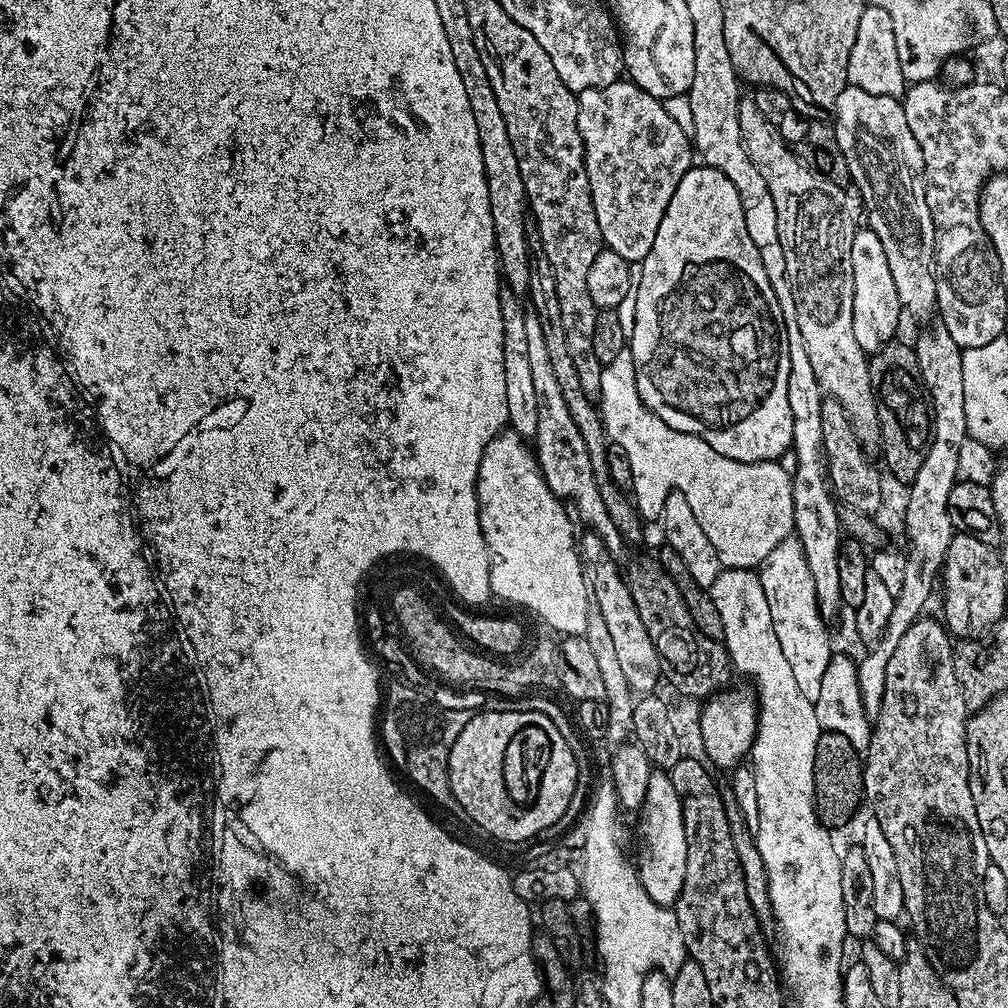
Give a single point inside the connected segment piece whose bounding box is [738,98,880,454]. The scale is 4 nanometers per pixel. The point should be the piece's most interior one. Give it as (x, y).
(816, 234)

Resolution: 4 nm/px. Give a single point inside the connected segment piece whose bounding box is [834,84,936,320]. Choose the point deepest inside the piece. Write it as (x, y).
(871, 130)

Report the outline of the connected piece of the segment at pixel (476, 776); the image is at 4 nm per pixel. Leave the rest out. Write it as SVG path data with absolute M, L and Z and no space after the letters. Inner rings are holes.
M501 710L477 711L462 729L462 734L448 746L450 790L460 804L460 812L468 815L484 832L508 844L520 844L541 835L547 827L558 822L578 782L578 766L570 746L554 722L542 713L510 713Z

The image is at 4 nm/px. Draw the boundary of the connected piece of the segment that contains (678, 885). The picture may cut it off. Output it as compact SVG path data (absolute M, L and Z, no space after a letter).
M654 770L650 774L650 782L646 785L646 798L644 804L638 809L640 816L640 864L638 860L638 871L640 881L654 898L654 902L665 906L675 905L678 894L682 890L682 882L686 878L686 828L682 818L681 802L678 798L678 790L674 790L674 782L671 775L664 770Z

